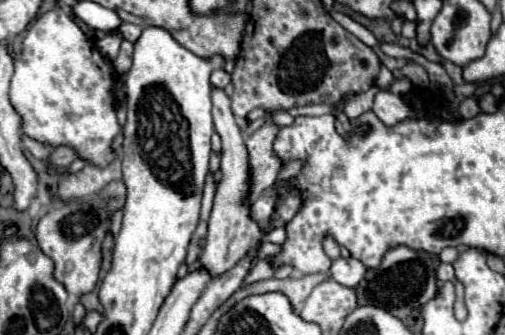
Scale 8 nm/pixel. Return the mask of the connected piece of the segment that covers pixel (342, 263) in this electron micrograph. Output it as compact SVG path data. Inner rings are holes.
M339 257L333 261L333 267L331 267L331 279L347 287L357 287L357 283L365 277L365 273L367 273L367 267L355 257L347 257L347 259Z

